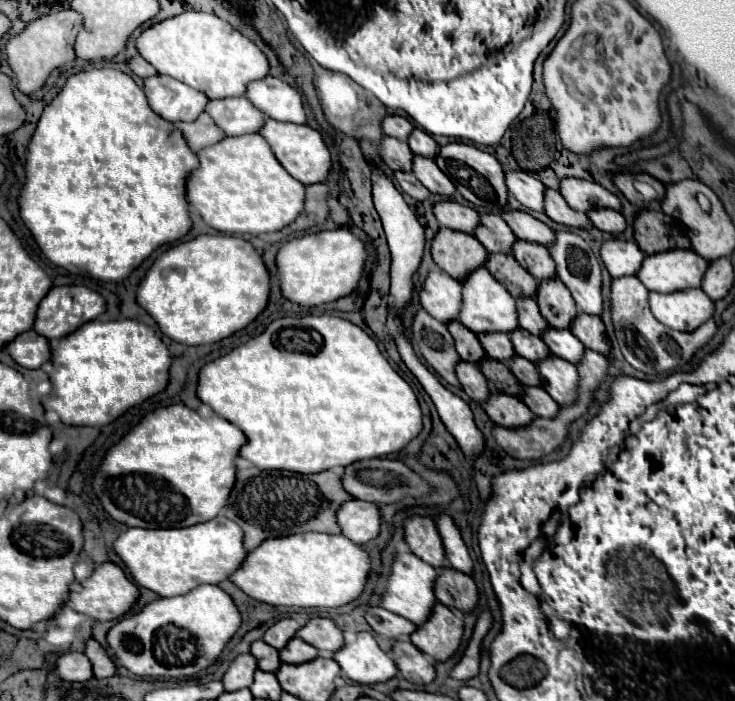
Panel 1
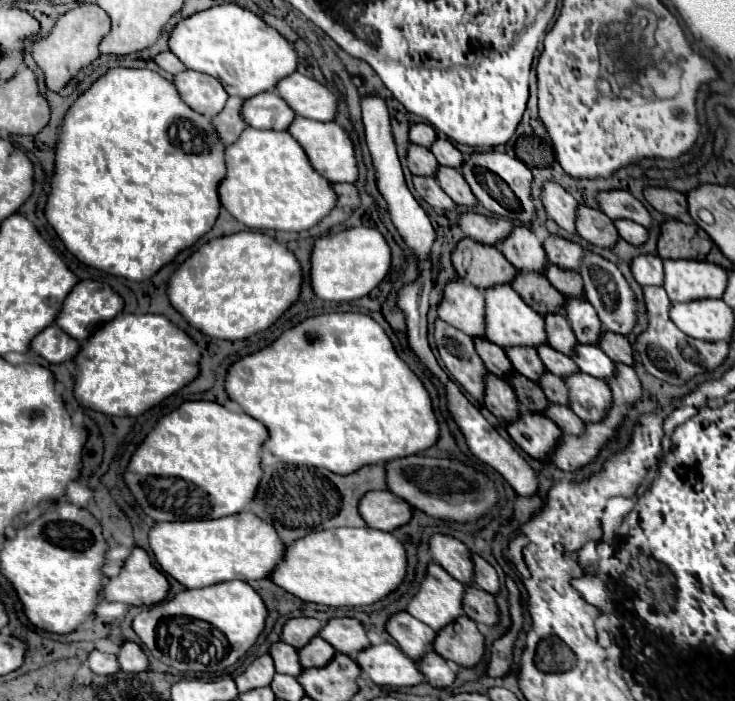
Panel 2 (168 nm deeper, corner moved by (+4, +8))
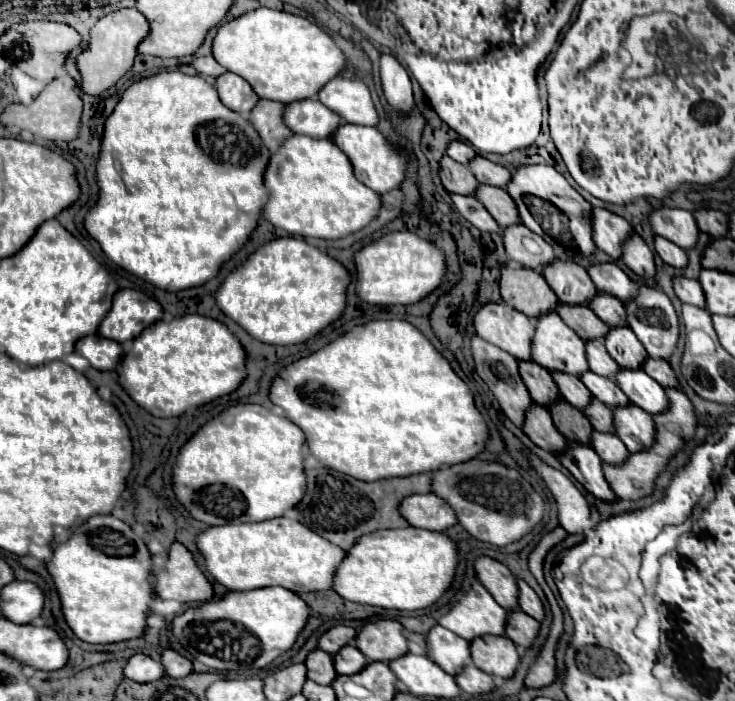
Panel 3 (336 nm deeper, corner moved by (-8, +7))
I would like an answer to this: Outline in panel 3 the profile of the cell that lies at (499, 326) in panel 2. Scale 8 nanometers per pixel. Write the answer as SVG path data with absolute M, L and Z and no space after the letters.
M556 312L544 314L540 320L532 320L534 336L530 344L532 360L548 370L560 370L568 374L582 374L588 370L584 356L584 340L572 332Z

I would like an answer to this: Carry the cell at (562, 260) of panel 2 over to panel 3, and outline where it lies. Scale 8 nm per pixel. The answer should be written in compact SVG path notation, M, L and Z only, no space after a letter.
M612 262L592 264L586 272L600 292L608 292L620 300L630 300L636 294L636 284Z

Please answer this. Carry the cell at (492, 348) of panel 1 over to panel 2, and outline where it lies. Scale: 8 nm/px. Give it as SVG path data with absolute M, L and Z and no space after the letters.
M506 349L506 353L508 353L514 369L520 375L528 377L530 381L538 383L540 377L546 373L546 367L544 367L542 359L538 357L536 349Z

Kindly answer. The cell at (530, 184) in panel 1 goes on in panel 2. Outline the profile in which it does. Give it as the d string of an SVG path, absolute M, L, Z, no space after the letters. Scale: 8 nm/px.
M548 181L542 191L542 201L550 219L554 219L562 229L576 235L576 211L580 203L566 193L558 183Z

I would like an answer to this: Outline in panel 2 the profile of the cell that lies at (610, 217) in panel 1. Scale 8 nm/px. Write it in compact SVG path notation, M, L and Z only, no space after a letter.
M614 221L618 227L618 233L622 239L626 239L630 245L644 245L648 241L648 231L646 227L640 227L638 223L632 221Z

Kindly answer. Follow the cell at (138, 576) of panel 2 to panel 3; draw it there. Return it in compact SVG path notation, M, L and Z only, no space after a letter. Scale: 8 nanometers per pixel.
M178 542L170 546L170 556L162 572L154 572L154 594L160 600L206 602L212 598L212 586L198 568L192 554Z

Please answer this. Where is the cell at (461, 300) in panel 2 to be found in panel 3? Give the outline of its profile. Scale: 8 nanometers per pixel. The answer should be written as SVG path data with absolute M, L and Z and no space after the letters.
M486 302L474 314L474 330L480 338L500 346L518 360L530 360L530 340L534 326L528 316L512 310L504 302Z

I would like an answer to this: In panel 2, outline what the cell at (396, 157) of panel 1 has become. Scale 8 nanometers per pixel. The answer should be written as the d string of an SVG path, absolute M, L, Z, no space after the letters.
M410 143L410 147L408 147L408 167L414 175L436 177L440 163L436 161L436 157L432 155L430 149L424 149L416 143Z

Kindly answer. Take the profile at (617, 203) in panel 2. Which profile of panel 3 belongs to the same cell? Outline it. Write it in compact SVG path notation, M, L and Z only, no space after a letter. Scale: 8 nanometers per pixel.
M660 206L658 210L652 210L648 214L648 224L658 236L672 240L684 250L692 248L698 240L698 226L694 222L692 212L688 210Z

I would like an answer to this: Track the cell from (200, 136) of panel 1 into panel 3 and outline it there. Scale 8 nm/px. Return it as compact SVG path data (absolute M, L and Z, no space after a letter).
M260 100L248 114L248 120L256 126L260 140L264 140L264 146L268 146L270 152L274 152L282 140L292 136L292 132L282 124L282 110L282 102Z

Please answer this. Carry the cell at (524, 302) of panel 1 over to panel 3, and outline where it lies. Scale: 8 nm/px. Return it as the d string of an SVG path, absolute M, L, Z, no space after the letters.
M586 340L584 346L586 346L590 370L596 372L596 374L600 374L600 376L612 378L612 374L618 370L618 364L604 350L604 342L602 340Z

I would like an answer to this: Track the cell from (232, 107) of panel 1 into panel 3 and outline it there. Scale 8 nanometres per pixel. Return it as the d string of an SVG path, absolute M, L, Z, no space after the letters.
M304 98L302 102L290 102L284 108L284 124L294 134L304 134L310 138L330 138L340 122L342 120L338 114L312 98Z

